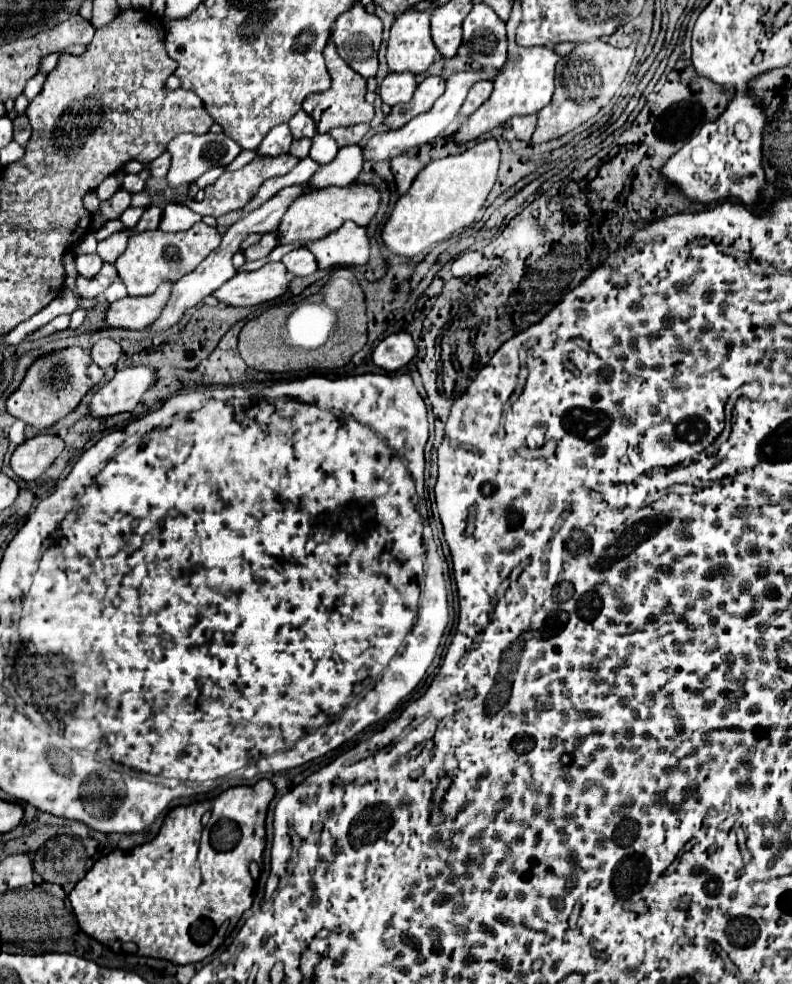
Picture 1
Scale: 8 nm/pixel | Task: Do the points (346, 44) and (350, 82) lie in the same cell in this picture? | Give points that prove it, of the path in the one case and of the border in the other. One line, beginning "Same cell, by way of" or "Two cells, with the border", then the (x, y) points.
Two cells, with the border (331, 38), (339, 57), (353, 71), (356, 71), (366, 80)

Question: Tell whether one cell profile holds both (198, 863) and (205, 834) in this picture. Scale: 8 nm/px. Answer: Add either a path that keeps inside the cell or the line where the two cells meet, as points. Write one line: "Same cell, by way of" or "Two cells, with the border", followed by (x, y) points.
Same cell, by way of (200, 863)

